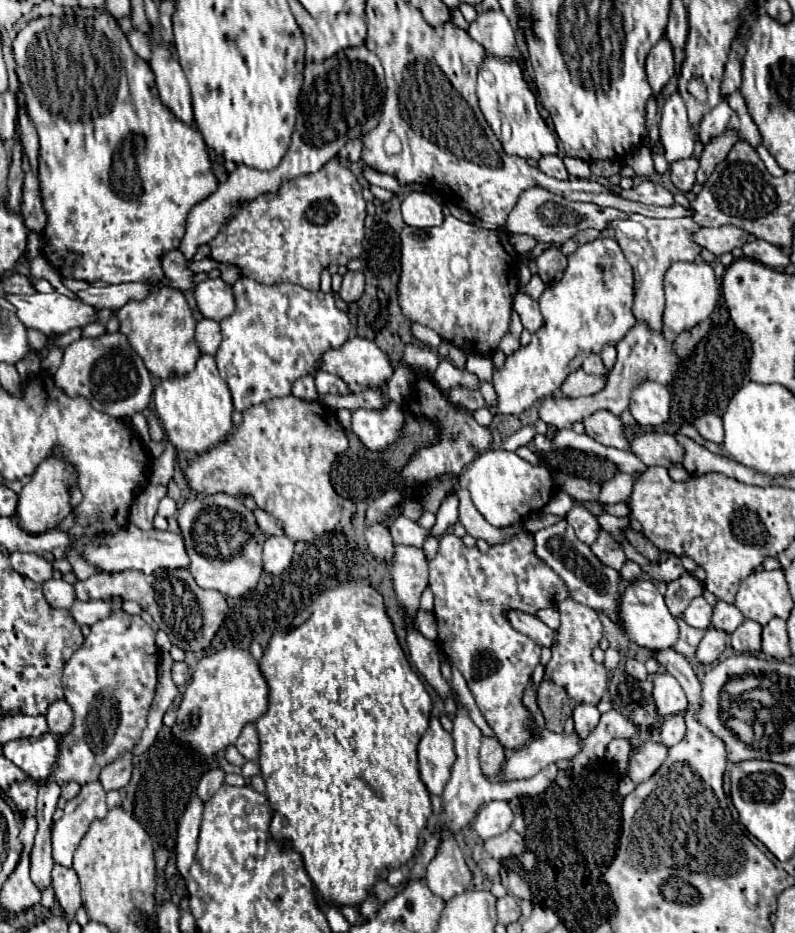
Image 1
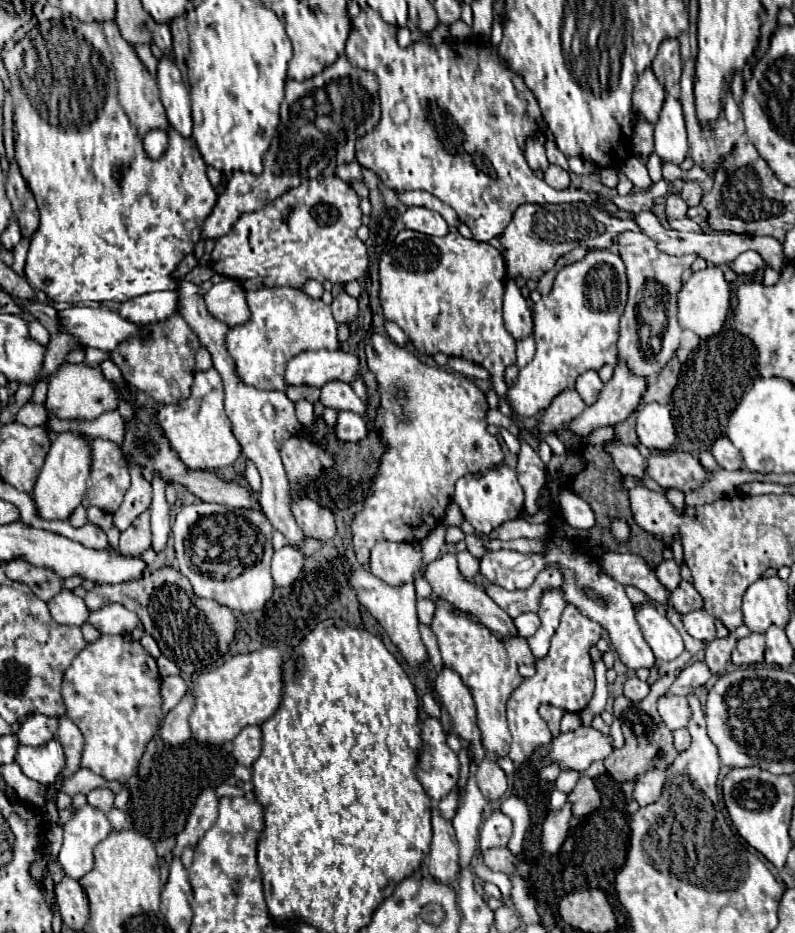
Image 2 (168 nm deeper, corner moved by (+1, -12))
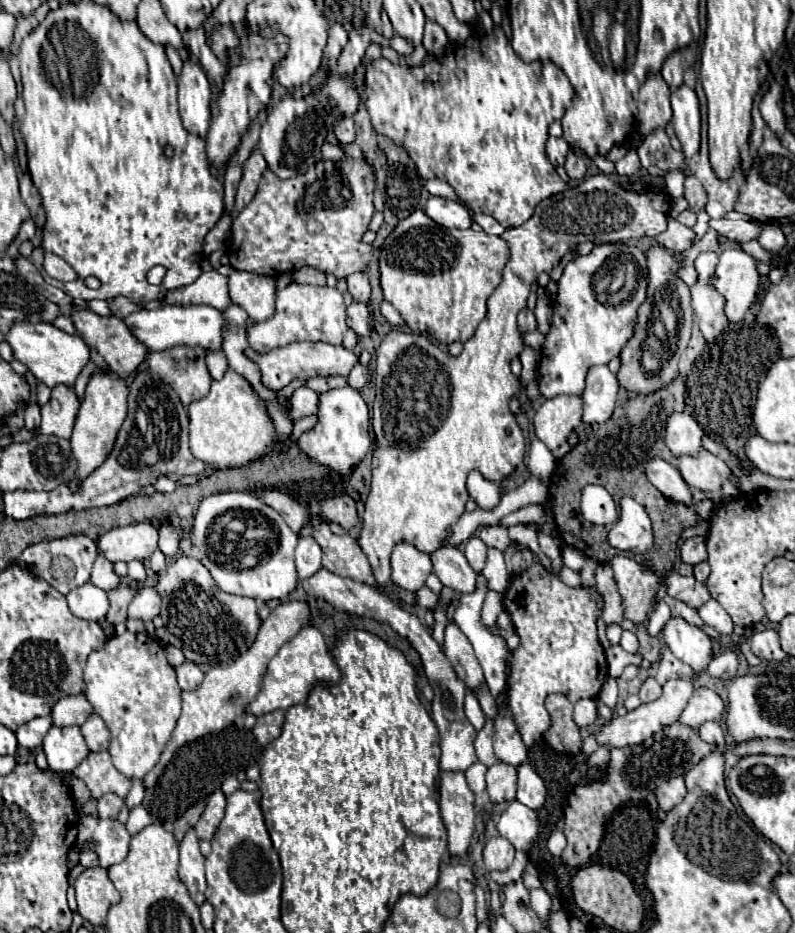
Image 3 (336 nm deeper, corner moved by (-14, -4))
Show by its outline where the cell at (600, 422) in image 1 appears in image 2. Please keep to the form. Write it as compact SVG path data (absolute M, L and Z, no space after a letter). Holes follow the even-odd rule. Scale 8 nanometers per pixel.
M608 441L608 455L612 457L612 463L622 475L632 475L642 479L646 459L640 455L640 451L634 445L620 445L620 441Z

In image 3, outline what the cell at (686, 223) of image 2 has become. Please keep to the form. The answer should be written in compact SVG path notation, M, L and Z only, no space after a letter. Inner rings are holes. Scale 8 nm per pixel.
M713 219L713 221L709 221L709 227L715 229L717 233L725 235L731 241L737 241L737 243L759 239L759 233L763 231L763 223L753 221L753 219L739 219L739 221Z

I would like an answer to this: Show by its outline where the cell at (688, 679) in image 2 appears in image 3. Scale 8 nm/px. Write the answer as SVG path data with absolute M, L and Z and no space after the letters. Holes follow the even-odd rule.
M671 679L663 685L663 695L653 701L653 703L647 703L647 705L641 705L637 707L635 711L629 711L625 717L615 717L611 723L605 723L601 727L601 731L597 731L597 741L601 745L609 745L611 749L613 747L627 747L627 745L637 745L637 743L643 743L645 739L649 739L651 735L655 735L657 731L661 731L663 727L675 723L683 709L687 707L687 701L693 693L693 679L691 681L685 681L685 679Z

